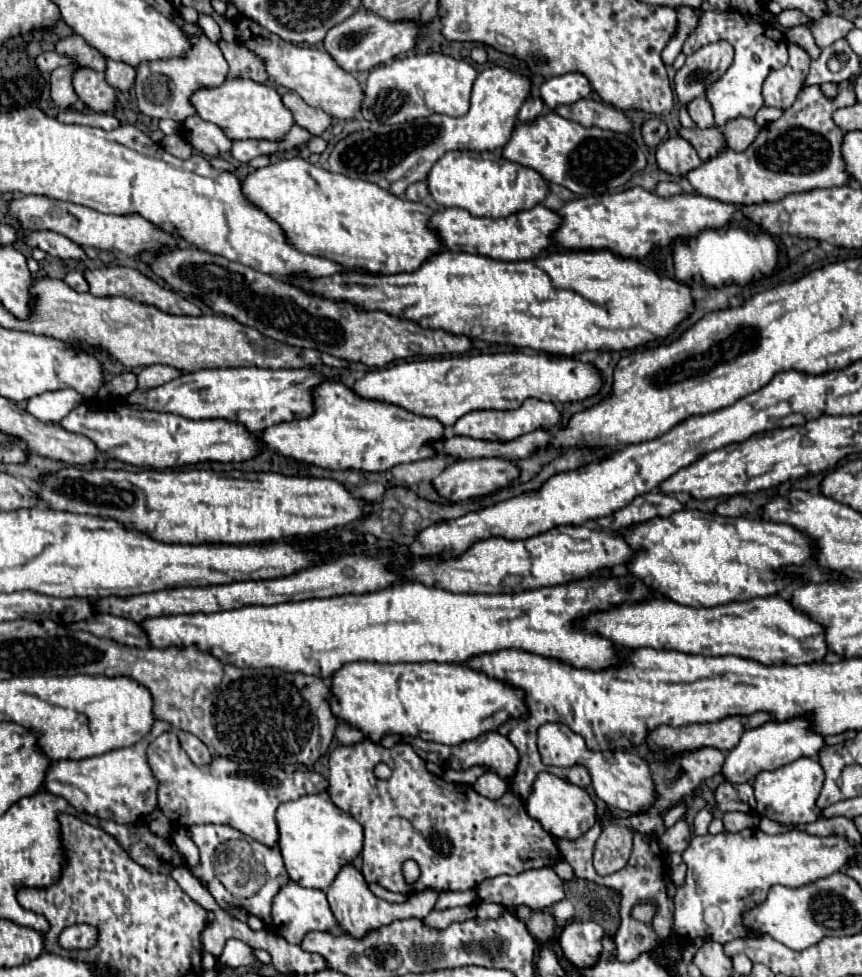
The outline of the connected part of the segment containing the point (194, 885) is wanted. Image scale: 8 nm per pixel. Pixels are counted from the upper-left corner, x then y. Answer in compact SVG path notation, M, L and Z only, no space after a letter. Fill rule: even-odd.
M177 867L177 869L171 873L171 877L179 883L179 887L181 887L193 901L201 903L207 911L217 911L217 903L215 903L215 899L211 897L211 893L209 893L197 879L193 879L193 875L189 873L187 867Z

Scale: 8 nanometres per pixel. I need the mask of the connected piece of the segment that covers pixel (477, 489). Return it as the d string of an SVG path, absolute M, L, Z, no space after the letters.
M481 457L481 459L463 459L453 465L449 465L437 479L433 479L435 489L449 501L467 501L473 497L489 495L497 489L509 487L513 481L517 481L521 475L521 469L503 457Z

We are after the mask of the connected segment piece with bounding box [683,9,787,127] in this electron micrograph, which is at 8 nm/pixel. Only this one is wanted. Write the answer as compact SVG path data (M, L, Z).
M703 11L695 31L683 43L683 53L689 55L702 46L720 40L729 41L735 47L735 63L729 71L713 85L709 85L707 99L715 113L715 125L725 127L729 121L737 117L755 117L755 113L763 107L763 83L771 69L781 69L787 63L787 43L785 35L771 25L749 23L749 19L737 11Z

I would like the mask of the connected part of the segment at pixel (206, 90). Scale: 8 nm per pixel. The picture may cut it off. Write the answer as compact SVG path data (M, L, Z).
M229 77L219 87L201 87L191 95L191 105L203 121L217 125L229 139L283 139L293 125L293 115L281 103L277 91L267 83Z

